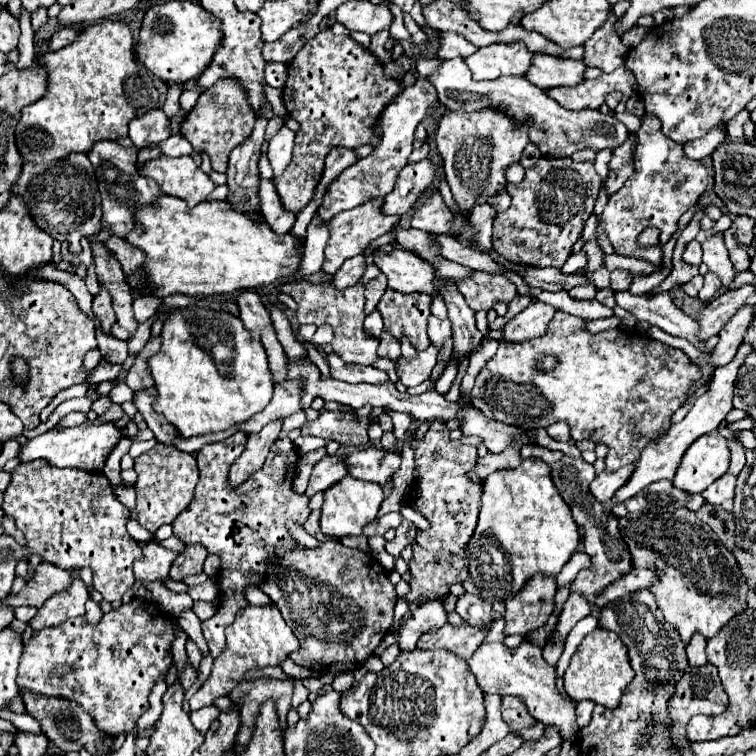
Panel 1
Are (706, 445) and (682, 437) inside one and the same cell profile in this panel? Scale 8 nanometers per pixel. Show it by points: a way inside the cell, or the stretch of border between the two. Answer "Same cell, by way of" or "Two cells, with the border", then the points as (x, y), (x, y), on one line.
Two cells, with the border (672, 481), (687, 448), (701, 436), (718, 430)

